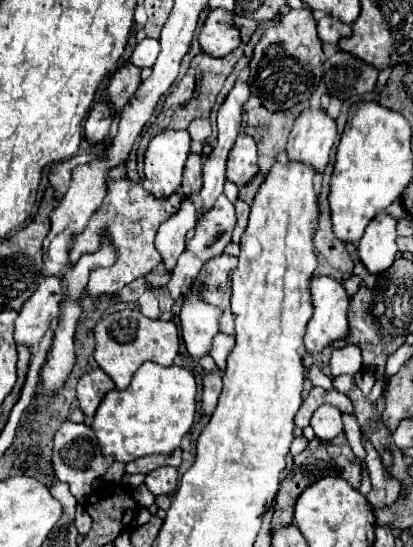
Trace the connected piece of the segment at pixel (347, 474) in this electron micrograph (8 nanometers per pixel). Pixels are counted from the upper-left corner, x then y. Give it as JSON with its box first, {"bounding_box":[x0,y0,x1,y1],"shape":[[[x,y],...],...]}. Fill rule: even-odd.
{"bounding_box":[272,434,360,530],"shape":[[[344,434],[336,436],[334,440],[314,438],[302,454],[294,456],[294,466],[292,466],[290,474],[282,480],[282,486],[276,496],[276,512],[274,512],[274,520],[272,520],[272,530],[276,526],[284,526],[284,524],[292,522],[292,506],[296,504],[296,498],[302,494],[302,490],[306,486],[310,486],[312,482],[316,482],[324,476],[340,476],[346,482],[350,482],[350,486],[354,486],[354,488],[360,486],[360,462],[354,458],[354,452],[352,452],[350,444],[346,442]]]}

